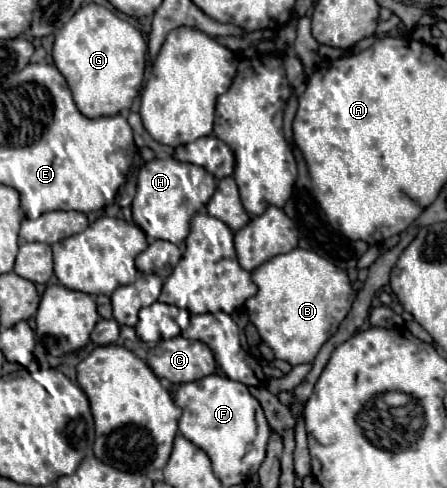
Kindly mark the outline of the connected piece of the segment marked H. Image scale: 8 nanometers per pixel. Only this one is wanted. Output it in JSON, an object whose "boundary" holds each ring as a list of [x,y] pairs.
{"boundary":[[[173,158],[147,162],[139,170],[137,178],[137,194],[133,198],[133,220],[149,238],[167,240],[173,244],[181,244],[189,234],[191,218],[203,208],[199,198],[199,188],[195,188],[189,180],[189,166],[185,162],[177,162]]]}

